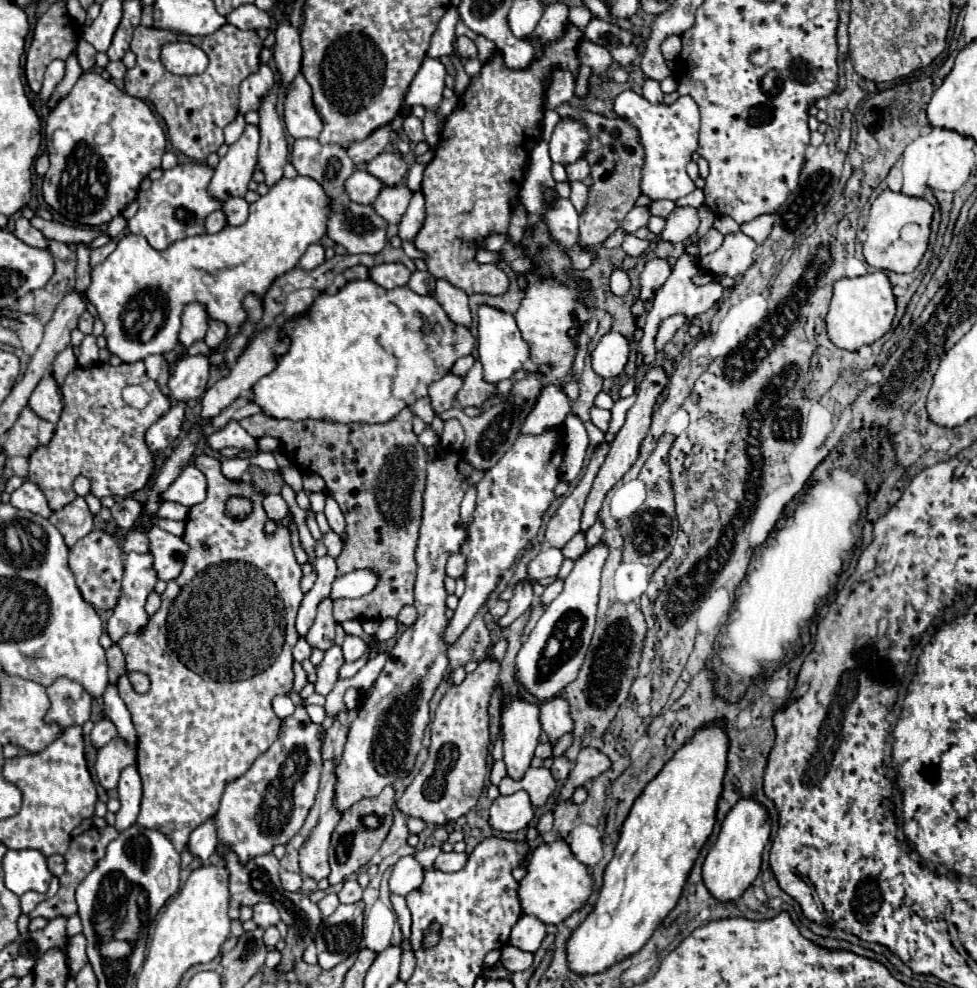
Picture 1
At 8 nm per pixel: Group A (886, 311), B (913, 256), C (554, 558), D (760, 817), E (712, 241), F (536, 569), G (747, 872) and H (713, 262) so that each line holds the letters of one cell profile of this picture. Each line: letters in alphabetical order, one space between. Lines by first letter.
A
B
C F
D G
E
H

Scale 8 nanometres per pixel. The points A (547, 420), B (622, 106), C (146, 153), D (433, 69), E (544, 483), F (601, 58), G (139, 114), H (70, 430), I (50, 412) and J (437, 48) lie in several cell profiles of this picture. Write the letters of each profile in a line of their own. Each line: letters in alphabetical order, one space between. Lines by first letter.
A
B
C G
D
E
F
H
I
J

